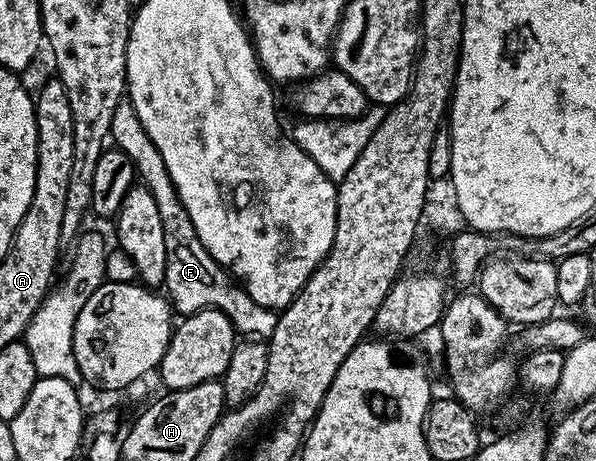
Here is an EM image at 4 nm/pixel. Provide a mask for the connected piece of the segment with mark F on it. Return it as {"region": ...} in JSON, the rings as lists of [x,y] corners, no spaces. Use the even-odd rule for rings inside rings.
{"region":[[[129,99],[119,103],[113,111],[109,137],[116,148],[129,155],[140,182],[147,186],[157,202],[157,211],[160,212],[161,227],[165,234],[166,279],[163,285],[172,308],[183,317],[203,309],[219,309],[233,323],[240,336],[269,339],[279,322],[278,312],[261,307],[242,286],[233,282],[231,275],[209,255],[176,193],[175,184],[169,177],[161,153],[153,146],[148,132],[141,126],[136,109]]]}

